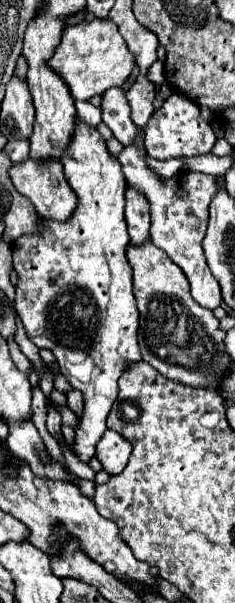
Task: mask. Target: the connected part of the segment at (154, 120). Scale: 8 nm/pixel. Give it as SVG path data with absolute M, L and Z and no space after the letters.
M181 93L172 94L160 109L152 113L144 127L144 147L146 153L154 159L170 159L170 157L196 157L206 155L216 143L216 135L200 117L200 108Z

